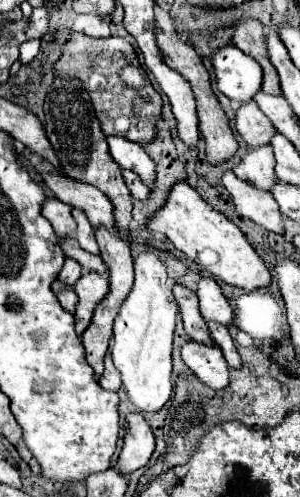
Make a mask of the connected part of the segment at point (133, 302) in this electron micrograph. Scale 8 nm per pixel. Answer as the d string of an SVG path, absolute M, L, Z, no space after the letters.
M145 250L135 258L135 284L123 302L113 326L113 364L121 372L123 388L131 404L141 414L159 412L171 396L171 348L177 318L177 302L171 294L165 262L153 252Z

